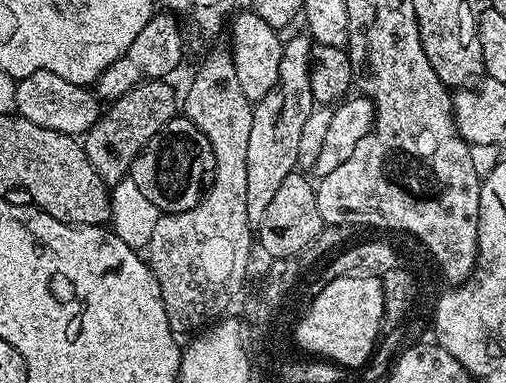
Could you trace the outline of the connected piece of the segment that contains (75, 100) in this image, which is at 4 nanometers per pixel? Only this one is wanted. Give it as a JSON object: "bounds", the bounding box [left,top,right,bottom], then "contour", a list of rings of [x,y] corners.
{"bounds":[16,71,103,138],"contour":[[[32,71],[32,75],[21,78],[16,87],[17,116],[36,123],[36,127],[48,127],[48,131],[60,131],[69,137],[81,138],[98,122],[103,112],[103,102],[93,88],[68,83],[68,79],[52,75],[52,71]]]}

